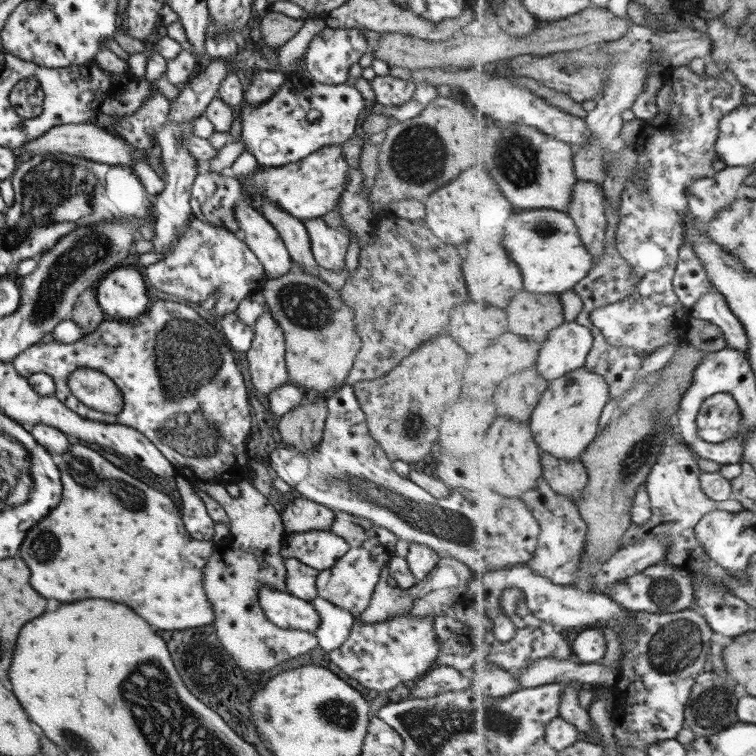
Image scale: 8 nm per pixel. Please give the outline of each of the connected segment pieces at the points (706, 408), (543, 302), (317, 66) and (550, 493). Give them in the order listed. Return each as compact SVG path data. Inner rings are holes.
M719 393L702 403L696 428L700 438L711 443L723 443L740 438L743 411L731 393Z
M521 292L507 308L509 330L544 343L551 331L566 322L566 309L559 295Z
M329 28L321 29L307 42L303 52L305 72L309 77L321 84L338 85L347 80L347 70L355 64L359 57L369 50L363 32L357 28Z
M541 478L535 488L520 498L527 503L542 530L535 556L528 564L536 573L550 578L555 584L573 584L579 578L581 568L585 567L583 555L587 552L589 532L589 524L578 508L577 499L555 492L545 478Z

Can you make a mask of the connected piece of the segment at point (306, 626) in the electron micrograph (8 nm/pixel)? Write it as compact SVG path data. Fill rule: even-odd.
M267 586L257 589L259 608L265 618L275 626L303 632L313 632L317 629L319 617L309 601Z

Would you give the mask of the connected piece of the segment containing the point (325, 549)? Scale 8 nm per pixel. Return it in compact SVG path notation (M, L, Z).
M310 530L286 535L279 546L279 555L283 560L293 557L320 571L335 564L348 548L341 536L326 530Z

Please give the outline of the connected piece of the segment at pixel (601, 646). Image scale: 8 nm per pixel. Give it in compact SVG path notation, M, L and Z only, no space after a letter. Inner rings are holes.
M585 629L572 644L574 659L583 668L596 668L608 651L607 638L599 629Z

